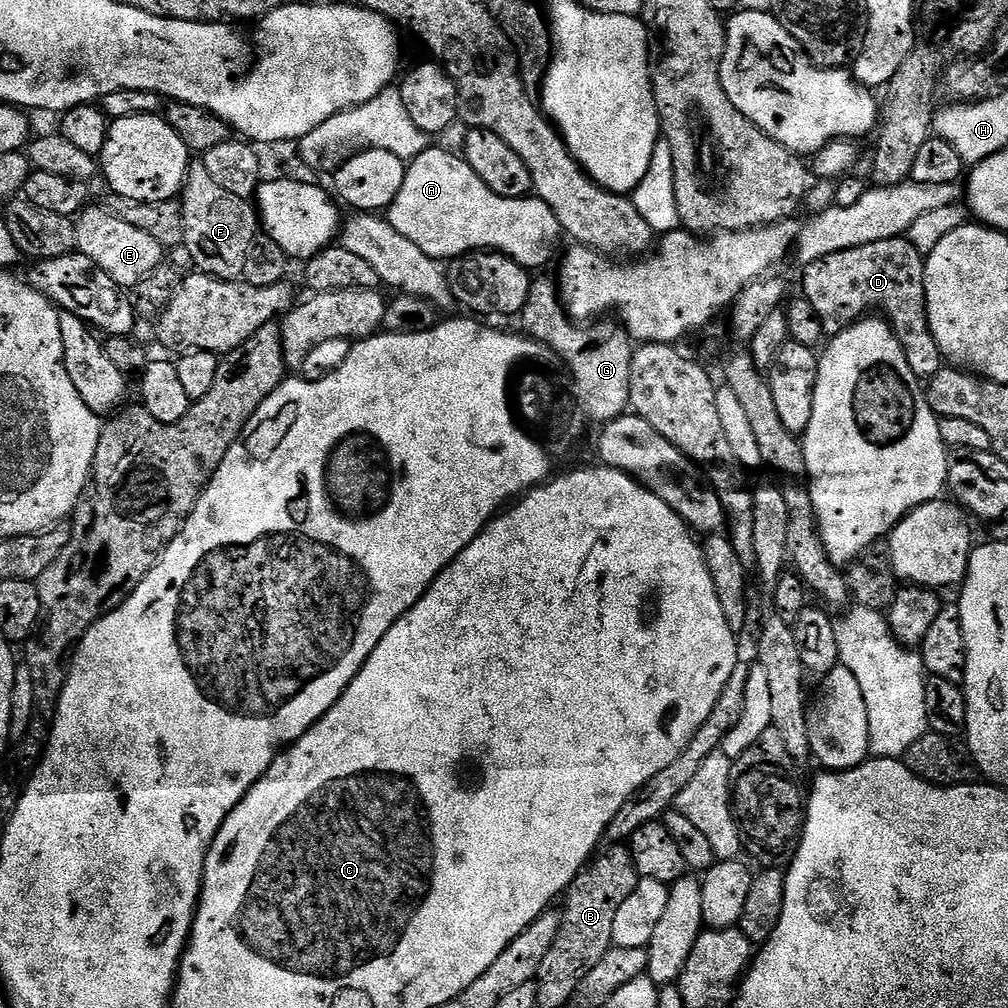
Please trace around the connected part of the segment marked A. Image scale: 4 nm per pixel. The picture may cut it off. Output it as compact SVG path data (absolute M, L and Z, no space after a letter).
M429 146L425 152L418 154L415 160L407 165L402 190L398 190L398 198L386 210L386 219L402 238L410 238L418 250L441 262L451 261L457 256L466 256L477 250L491 250L509 256L524 268L535 270L544 268L557 255L556 247L562 241L562 233L558 218L554 218L554 210L546 206L534 194L522 198L502 198L470 170L463 155L447 152L444 148Z

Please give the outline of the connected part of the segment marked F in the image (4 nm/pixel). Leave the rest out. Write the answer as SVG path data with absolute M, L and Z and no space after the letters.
M196 158L189 163L188 177L184 179L184 187L178 197L182 206L182 218L184 219L184 243L183 251L188 251L188 256L193 260L195 271L205 272L219 280L239 280L243 277L243 264L246 263L246 253L250 242L258 234L258 212L252 200L238 198L238 194L230 194L220 183L210 178L203 159Z

